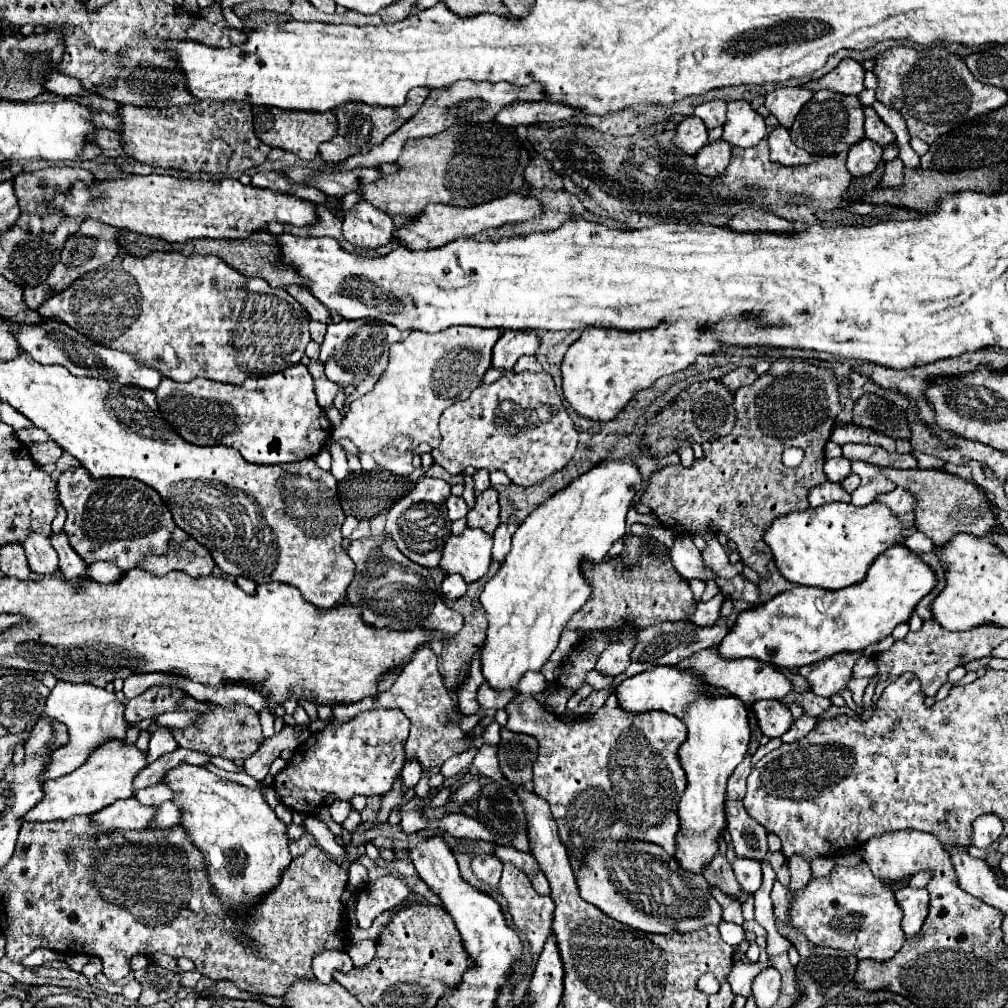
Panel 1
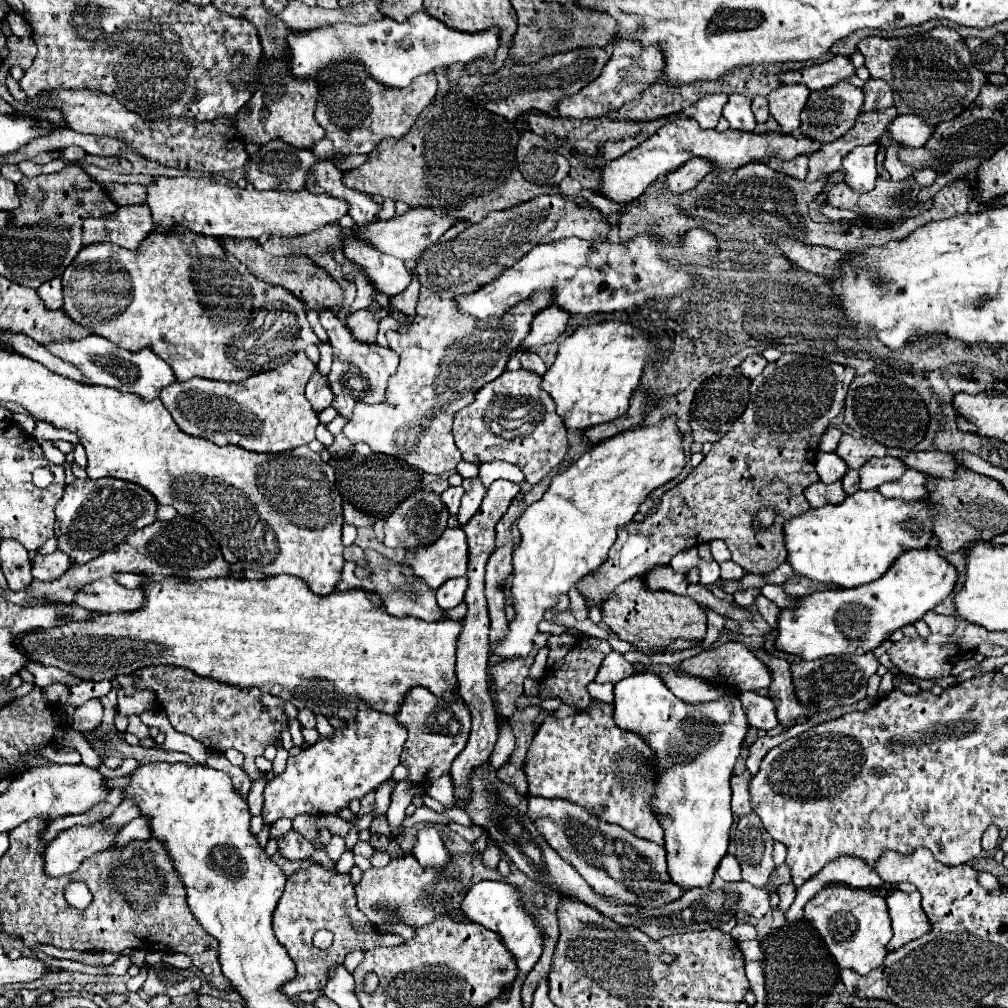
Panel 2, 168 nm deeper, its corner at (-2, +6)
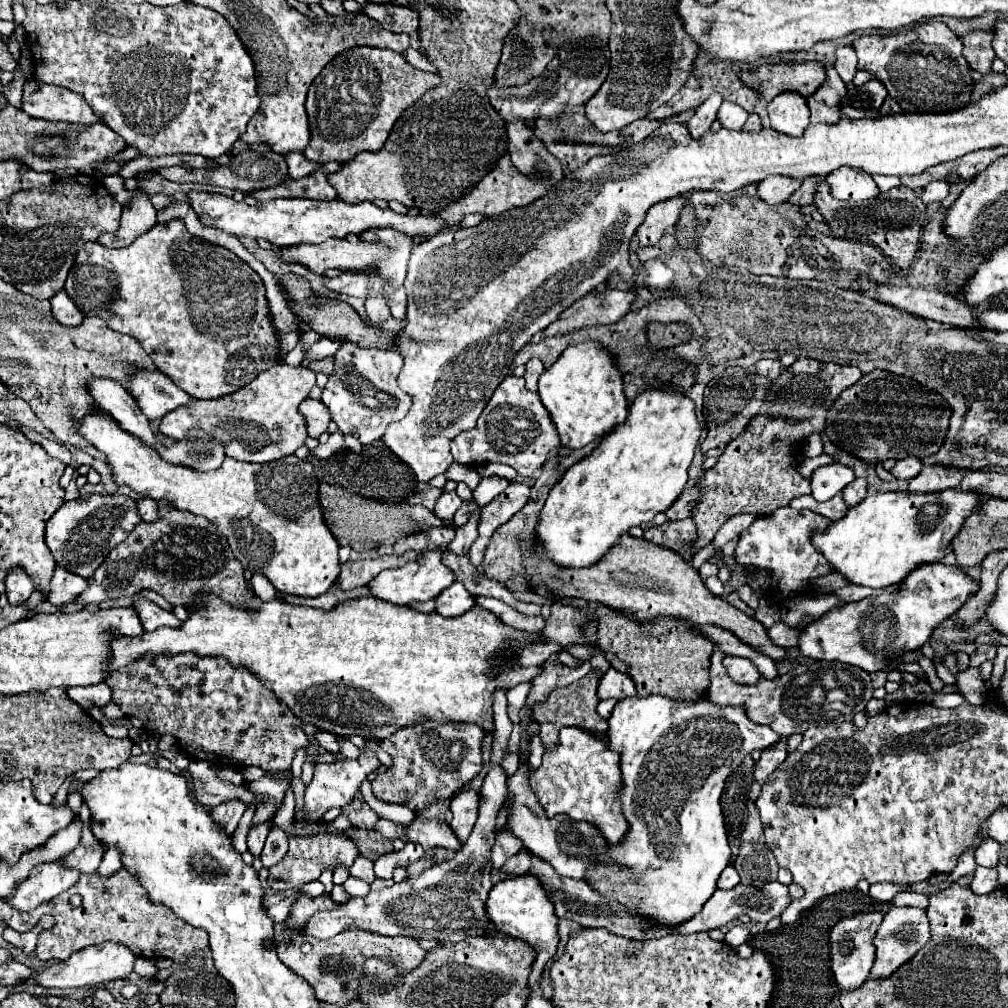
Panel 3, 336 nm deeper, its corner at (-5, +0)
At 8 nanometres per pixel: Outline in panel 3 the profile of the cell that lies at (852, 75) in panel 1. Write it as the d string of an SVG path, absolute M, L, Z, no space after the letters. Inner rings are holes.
M756 62L756 70L742 70L740 80L768 102L782 92L798 92L808 98L824 82L822 62Z

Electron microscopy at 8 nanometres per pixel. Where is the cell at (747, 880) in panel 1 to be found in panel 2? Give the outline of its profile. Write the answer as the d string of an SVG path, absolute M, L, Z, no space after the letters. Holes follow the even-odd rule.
M727 854L727 856L721 860L721 864L719 864L719 876L721 876L723 880L727 880L727 882L739 882L739 880L743 880L743 878L741 878L741 864L737 862L735 856Z

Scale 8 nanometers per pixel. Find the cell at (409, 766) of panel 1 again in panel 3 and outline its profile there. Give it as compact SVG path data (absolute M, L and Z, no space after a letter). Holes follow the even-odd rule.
M318 834L318 836L290 838L290 850L284 856L282 862L278 862L270 868L268 884L274 892L284 892L284 890L290 890L290 888L298 888L304 882L318 880L324 870L334 870L336 866L350 868L356 856L358 856L358 850L356 850L354 842L350 842L342 834Z

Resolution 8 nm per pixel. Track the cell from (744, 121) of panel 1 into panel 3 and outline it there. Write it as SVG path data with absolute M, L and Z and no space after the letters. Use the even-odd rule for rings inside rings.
M722 102L718 114L716 114L718 122L722 124L722 128L728 128L728 130L742 130L744 122L748 120L748 112L732 102Z

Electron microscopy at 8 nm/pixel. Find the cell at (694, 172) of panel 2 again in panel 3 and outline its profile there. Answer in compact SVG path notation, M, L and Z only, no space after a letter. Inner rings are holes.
M676 196L676 198L668 200L668 202L660 202L660 204L652 206L646 212L646 220L642 222L642 226L636 232L638 246L644 248L644 246L658 244L658 240L662 238L666 228L676 224L678 214L682 210L682 204L684 204L684 196Z

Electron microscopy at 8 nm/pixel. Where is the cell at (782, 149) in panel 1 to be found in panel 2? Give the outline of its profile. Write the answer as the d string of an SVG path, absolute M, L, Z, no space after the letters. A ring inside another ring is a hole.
M799 154L793 160L783 160L783 158L775 156L775 158L769 158L767 164L777 172L785 172L785 174L797 178L797 180L803 180L807 176L807 170L809 170L809 166L807 166L809 164L809 156L807 154Z

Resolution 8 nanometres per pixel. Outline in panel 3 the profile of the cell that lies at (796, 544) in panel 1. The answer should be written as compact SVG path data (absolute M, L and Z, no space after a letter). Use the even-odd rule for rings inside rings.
M948 488L942 492L886 492L866 496L860 506L848 510L846 518L836 520L824 534L816 534L812 544L824 558L852 584L868 588L886 588L900 584L912 570L928 562L940 562L952 540L962 532L968 514L976 512L980 502L990 494ZM936 506L938 514L926 514L926 508Z

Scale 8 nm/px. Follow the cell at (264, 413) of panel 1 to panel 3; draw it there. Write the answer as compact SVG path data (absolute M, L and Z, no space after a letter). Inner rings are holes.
M276 366L262 372L248 386L212 402L192 400L192 406L172 410L162 418L160 432L168 438L180 440L190 428L202 428L208 434L216 434L224 442L226 456L240 462L272 462L282 456L294 454L304 446L308 432L304 418L300 418L298 404L308 398L310 388L316 384L316 374L308 366Z

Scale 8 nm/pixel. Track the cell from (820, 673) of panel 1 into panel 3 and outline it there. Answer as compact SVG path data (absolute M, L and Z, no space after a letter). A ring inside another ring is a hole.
M714 648L712 654L712 686L708 690L708 700L714 704L724 706L744 706L750 720L758 724L770 726L774 732L782 736L802 734L812 726L824 726L828 722L850 722L860 710L866 708L866 704L872 698L872 684L870 674L862 668L856 668L852 664L842 662L820 662L810 660L808 664L802 664L794 668L788 674L780 674L772 680L760 678L754 686L736 684L726 668L722 666L722 654Z

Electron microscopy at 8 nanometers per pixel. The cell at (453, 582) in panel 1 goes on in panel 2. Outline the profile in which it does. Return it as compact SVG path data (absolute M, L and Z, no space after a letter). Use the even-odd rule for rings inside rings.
M453 578L453 580L447 580L441 588L437 588L437 602L443 610L451 610L455 608L463 596L465 596L465 590L467 590L467 578Z

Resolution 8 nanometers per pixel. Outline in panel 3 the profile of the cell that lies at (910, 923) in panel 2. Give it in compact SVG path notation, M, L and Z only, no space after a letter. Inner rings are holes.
M890 908L876 930L876 938L872 940L876 946L876 960L870 970L868 980L884 980L890 978L902 964L906 964L920 948L930 940L930 924L926 912L920 908Z

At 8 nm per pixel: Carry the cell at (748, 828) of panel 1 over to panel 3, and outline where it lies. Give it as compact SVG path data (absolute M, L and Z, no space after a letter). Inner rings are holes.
M744 842L740 846L740 854L734 860L734 868L740 874L740 884L750 886L764 886L772 880L776 880L778 864L772 852L764 842L748 844Z

